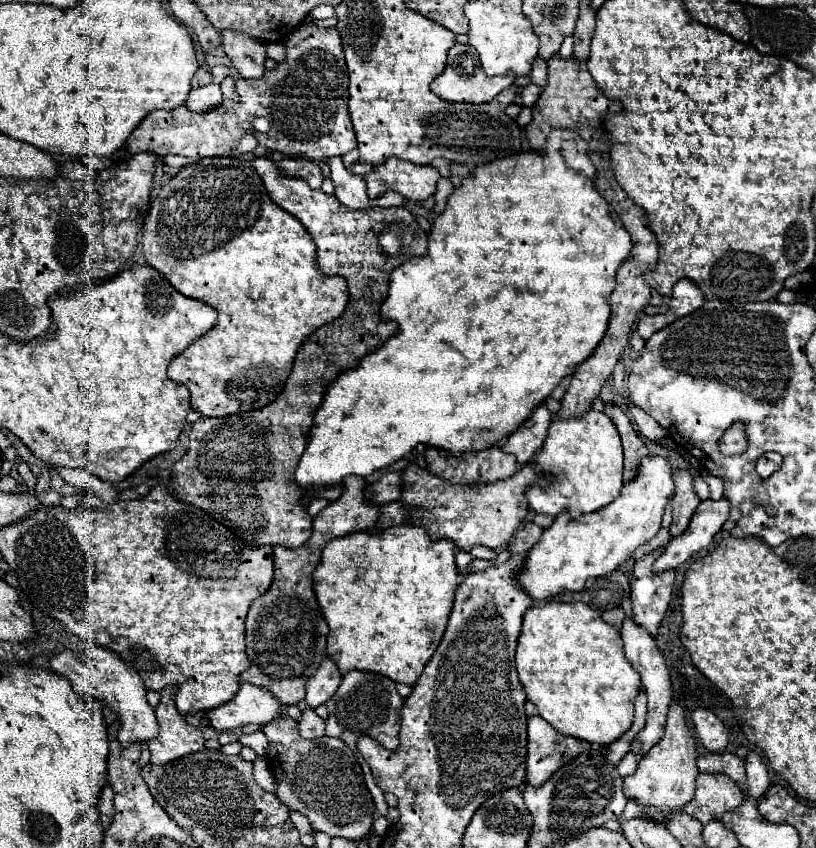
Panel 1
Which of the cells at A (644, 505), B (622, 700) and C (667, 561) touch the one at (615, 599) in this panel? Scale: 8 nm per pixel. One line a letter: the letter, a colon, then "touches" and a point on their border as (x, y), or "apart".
A: touches (585, 583)
B: touches (579, 601)
C: apart

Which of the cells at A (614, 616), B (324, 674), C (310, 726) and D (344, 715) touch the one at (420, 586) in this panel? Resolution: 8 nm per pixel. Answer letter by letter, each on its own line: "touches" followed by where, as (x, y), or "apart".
A: apart
B: touches (335, 665)
C: apart
D: touches (372, 673)

